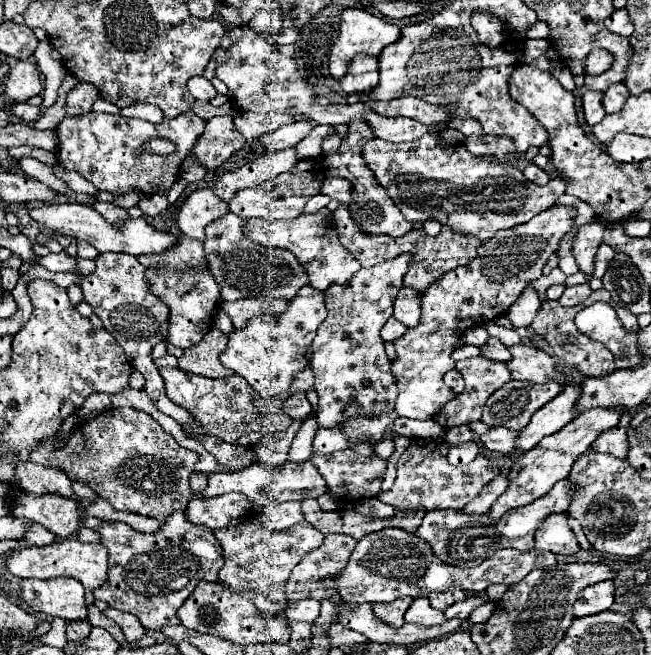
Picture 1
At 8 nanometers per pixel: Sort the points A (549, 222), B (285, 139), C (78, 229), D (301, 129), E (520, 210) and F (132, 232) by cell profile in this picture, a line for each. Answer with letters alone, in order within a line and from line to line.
A
B D
C F
E

